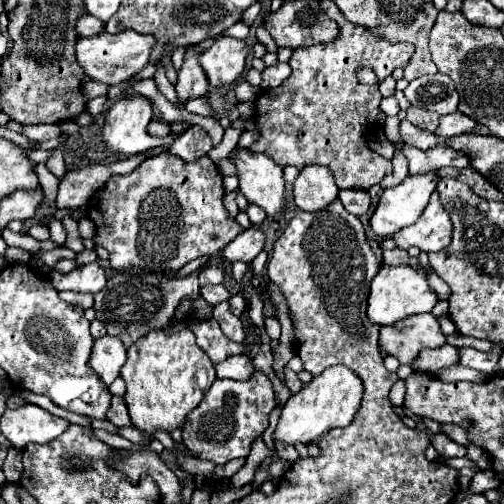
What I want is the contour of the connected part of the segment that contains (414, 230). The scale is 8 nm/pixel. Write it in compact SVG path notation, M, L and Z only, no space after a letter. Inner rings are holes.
M436 192L430 196L426 210L416 220L416 224L398 230L394 234L394 240L404 250L410 246L420 248L422 252L438 252L448 248L452 242L452 222Z

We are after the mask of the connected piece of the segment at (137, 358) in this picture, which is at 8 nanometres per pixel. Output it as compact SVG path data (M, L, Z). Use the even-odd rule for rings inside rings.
M174 326L170 332L152 330L128 350L128 360L120 376L126 380L126 406L134 428L154 438L158 430L172 432L182 428L188 414L202 402L216 380L210 358L198 348L194 334L186 326Z

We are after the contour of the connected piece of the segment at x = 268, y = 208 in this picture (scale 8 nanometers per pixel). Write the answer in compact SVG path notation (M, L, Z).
M246 148L238 150L234 160L238 168L240 192L250 204L260 206L268 216L276 216L284 208L284 172L266 154L254 154Z

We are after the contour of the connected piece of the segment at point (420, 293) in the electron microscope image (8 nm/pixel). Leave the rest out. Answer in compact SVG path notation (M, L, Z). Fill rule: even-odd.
M382 266L380 272L374 276L372 286L370 286L370 296L368 296L368 318L374 324L388 326L398 320L404 320L406 316L412 314L422 314L430 312L434 304L438 302L438 296L430 292L426 274L422 270L416 270L412 266Z

